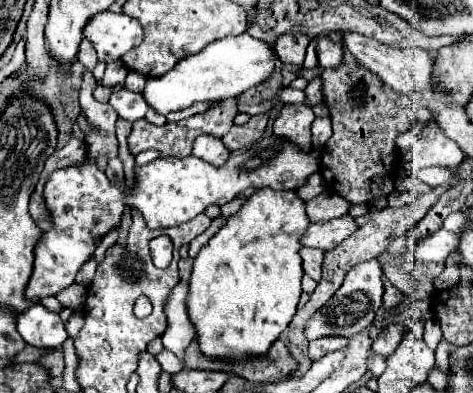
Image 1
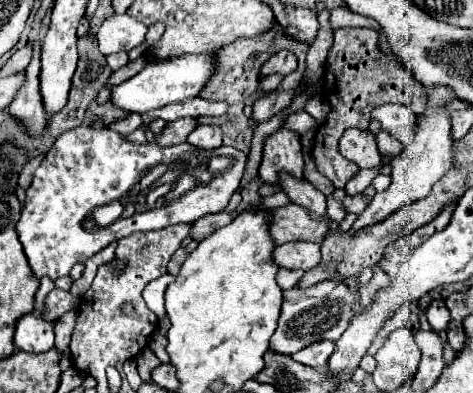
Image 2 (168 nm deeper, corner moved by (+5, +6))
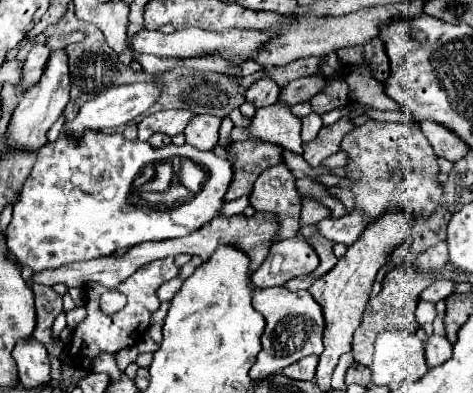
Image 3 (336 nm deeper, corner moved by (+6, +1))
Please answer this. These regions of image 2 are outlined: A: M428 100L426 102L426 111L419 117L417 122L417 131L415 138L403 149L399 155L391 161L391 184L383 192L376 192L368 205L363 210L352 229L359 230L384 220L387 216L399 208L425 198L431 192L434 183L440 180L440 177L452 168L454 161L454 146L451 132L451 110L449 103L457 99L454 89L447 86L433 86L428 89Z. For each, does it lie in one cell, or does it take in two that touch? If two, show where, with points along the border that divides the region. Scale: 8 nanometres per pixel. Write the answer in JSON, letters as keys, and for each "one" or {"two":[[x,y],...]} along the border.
{"A":"one"}

